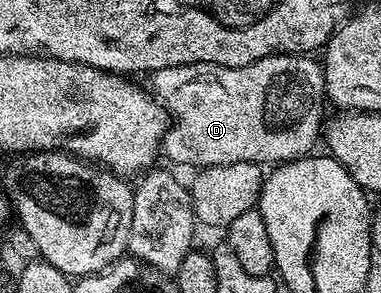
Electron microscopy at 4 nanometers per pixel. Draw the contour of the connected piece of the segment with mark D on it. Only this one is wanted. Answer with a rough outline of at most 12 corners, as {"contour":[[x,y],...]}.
{"contour":[[320,60],[148,74],[177,165],[295,161],[326,118]]}

